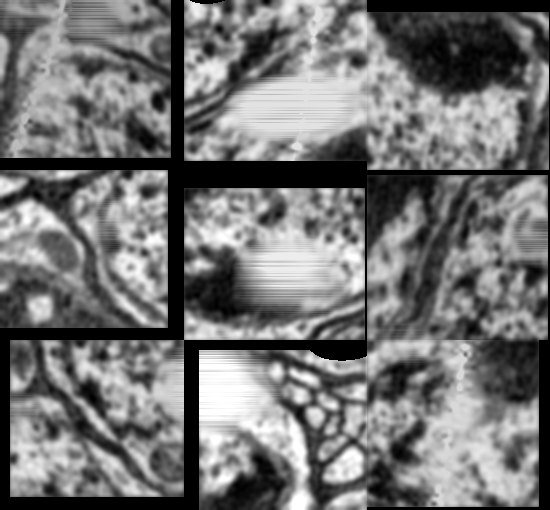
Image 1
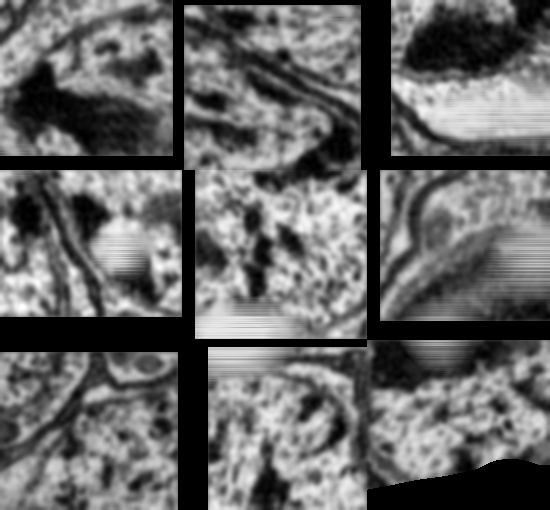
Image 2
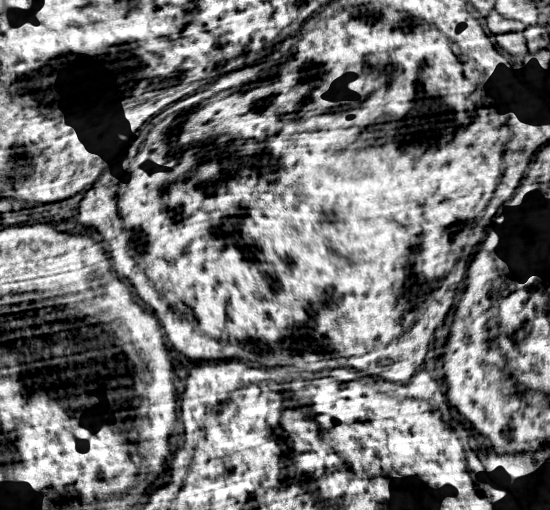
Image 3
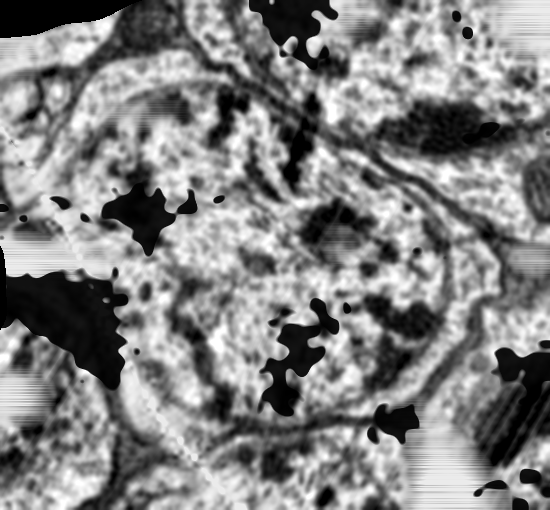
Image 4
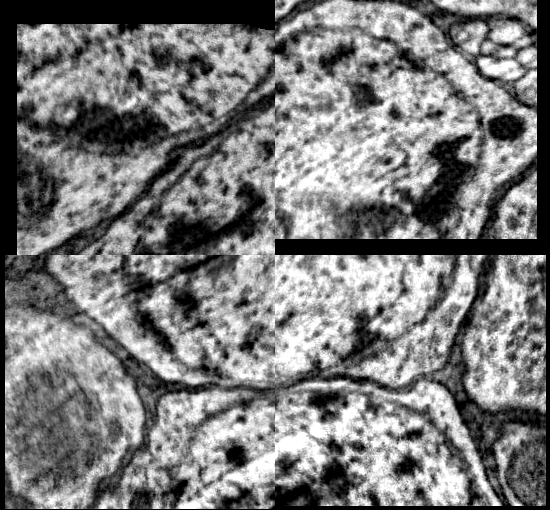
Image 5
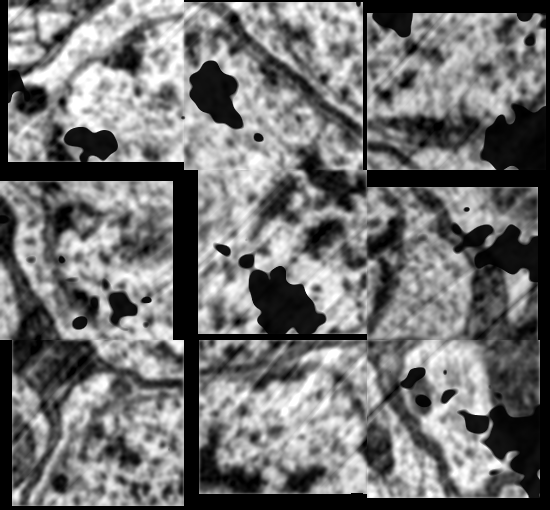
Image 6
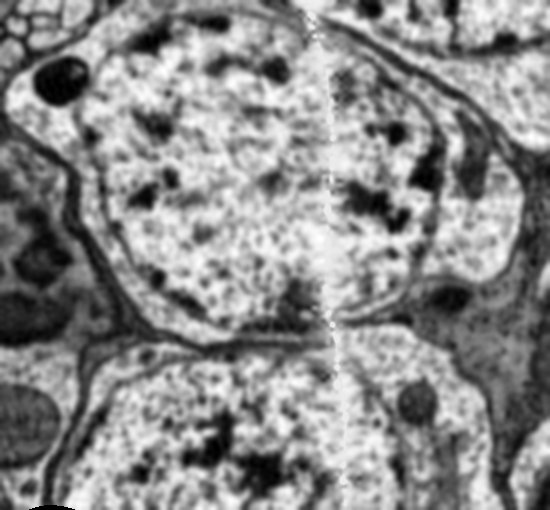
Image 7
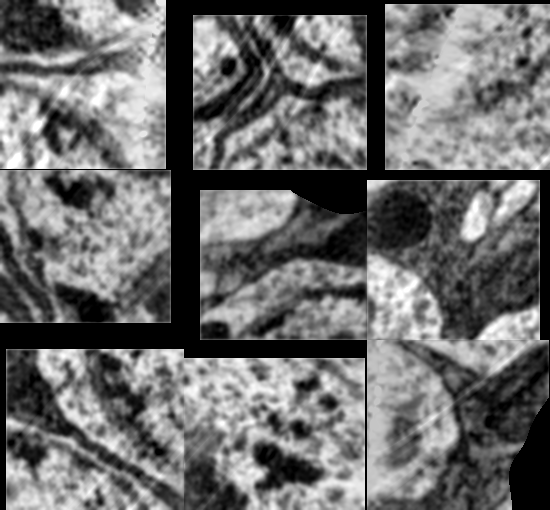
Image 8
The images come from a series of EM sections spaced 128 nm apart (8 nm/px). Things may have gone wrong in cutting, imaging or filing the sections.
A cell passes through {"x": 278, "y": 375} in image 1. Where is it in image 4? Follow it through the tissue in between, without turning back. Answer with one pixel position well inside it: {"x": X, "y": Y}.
{"x": 57, "y": 92}

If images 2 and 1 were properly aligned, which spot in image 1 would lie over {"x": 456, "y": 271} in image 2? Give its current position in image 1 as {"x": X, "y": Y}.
{"x": 49, "y": 304}

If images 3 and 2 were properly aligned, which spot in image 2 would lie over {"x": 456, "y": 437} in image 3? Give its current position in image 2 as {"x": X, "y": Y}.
{"x": 61, "y": 428}

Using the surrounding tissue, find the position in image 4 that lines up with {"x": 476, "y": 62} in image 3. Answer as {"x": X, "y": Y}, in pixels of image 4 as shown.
{"x": 74, "y": 162}

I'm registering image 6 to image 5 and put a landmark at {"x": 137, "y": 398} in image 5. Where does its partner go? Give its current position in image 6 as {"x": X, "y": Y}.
{"x": 387, "y": 364}

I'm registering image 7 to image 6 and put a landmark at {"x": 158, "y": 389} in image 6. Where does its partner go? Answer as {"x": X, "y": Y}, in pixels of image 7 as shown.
{"x": 185, "y": 352}

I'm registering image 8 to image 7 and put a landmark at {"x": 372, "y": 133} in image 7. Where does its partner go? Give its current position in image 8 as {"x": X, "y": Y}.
{"x": 304, "y": 410}

